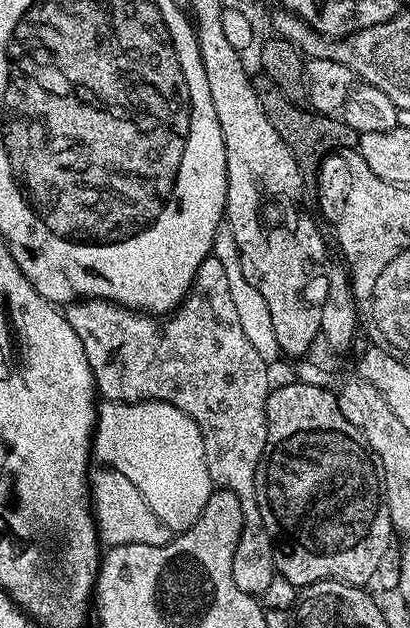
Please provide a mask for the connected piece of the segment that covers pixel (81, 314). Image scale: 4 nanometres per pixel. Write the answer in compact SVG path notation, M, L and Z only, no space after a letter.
M214 254L201 261L187 296L166 317L152 317L110 303L107 299L80 299L68 303L65 314L69 325L73 325L73 333L77 333L77 338L81 341L81 349L85 349L85 361L89 361L96 392L104 400L117 403L168 403L184 411L199 427L212 484L216 488L233 492L240 501L240 511L243 514L243 532L233 553L233 581L237 581L237 589L262 597L265 589L269 589L269 581L277 577L277 547L271 534L263 527L255 484L259 462L267 444L269 364L261 359L241 329L232 294L229 293L228 275L221 261Z

